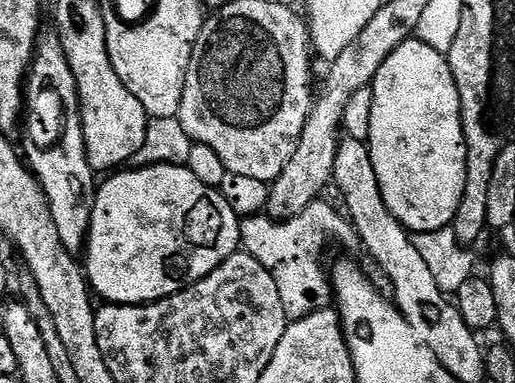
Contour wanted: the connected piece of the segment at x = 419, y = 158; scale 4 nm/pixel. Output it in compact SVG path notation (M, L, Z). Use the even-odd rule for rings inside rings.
M412 39L401 43L401 47L397 47L397 51L393 51L389 55L389 59L385 59L385 63L381 63L381 71L377 71L370 88L372 91L372 113L365 144L371 151L373 171L377 171L377 183L381 187L385 207L389 207L391 214L400 221L404 229L412 234L448 228L452 224L451 220L458 215L459 209L461 213L463 196L465 195L465 175L467 174L467 148L465 147L465 135L461 123L461 95L457 95L457 83L453 79L450 63L447 62L444 54L433 51L433 47L429 47L424 41Z

